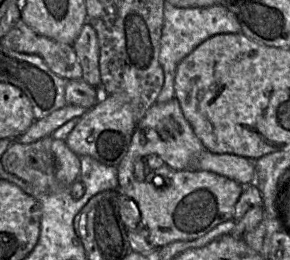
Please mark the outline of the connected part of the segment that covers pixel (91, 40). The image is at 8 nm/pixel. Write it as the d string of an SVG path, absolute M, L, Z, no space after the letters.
M88 22L83 25L72 46L82 67L82 78L95 88L102 87L98 36L95 29Z

